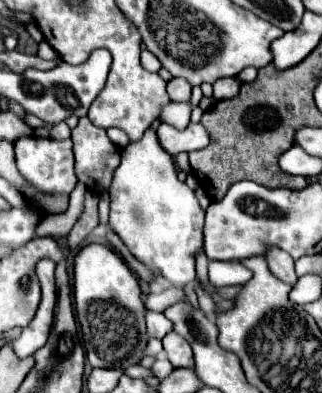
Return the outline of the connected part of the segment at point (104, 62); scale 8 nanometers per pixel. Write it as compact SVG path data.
M94 50L90 54L90 60L80 66L70 66L62 62L58 68L42 72L42 70L30 70L16 74L18 80L26 80L26 76L70 76L70 116L86 116L90 102L98 96L102 90L108 68L110 68L110 52L106 50Z

